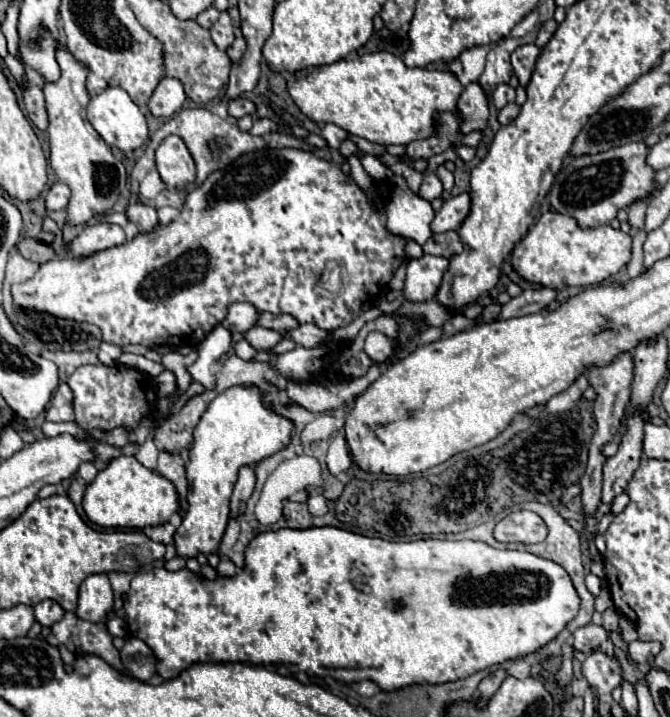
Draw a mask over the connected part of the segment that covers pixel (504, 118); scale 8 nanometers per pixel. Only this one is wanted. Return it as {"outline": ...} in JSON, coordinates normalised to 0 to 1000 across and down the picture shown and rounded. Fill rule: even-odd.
{"outline":[[[769,142],[757,145],[757,148],[745,156],[745,173],[748,173],[748,176],[763,173],[763,170],[772,165],[772,159],[775,159],[775,156],[778,156],[778,151],[775,151]]]}

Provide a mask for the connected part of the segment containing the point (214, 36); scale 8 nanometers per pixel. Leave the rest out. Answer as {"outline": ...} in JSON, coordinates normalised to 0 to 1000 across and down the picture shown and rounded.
{"outline":[[[330,17],[327,28],[315,36],[315,56],[318,56],[321,64],[330,67],[330,70],[339,70],[339,67],[348,61],[351,50],[348,50],[345,25],[342,25],[339,17]]]}

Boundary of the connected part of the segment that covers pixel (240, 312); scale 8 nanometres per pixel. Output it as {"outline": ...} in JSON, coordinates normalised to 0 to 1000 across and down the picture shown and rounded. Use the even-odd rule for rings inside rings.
{"outline":[[[348,421],[342,424],[342,435],[336,441],[336,446],[330,449],[330,455],[336,455],[342,463],[366,463],[372,457],[381,455],[387,435],[381,432],[378,424],[369,421]]]}

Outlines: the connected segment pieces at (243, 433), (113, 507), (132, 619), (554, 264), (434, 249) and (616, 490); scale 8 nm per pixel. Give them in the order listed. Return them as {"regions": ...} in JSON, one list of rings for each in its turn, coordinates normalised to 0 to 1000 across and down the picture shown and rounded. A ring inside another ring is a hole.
{"regions":[[[[348,538],[342,544],[336,544],[333,550],[327,550],[309,569],[309,575],[303,577],[300,589],[294,591],[288,608],[288,625],[282,628],[282,647],[279,653],[279,672],[282,672],[282,686],[279,686],[279,714],[273,720],[273,731],[270,736],[261,742],[258,759],[264,767],[264,775],[270,778],[291,778],[294,773],[321,773],[330,750],[336,745],[339,736],[339,725],[342,725],[342,695],[348,686],[348,678],[354,672],[354,658],[363,647],[378,650],[387,642],[416,630],[419,625],[425,625],[434,614],[434,600],[437,600],[437,589],[428,583],[413,580],[407,572],[396,569],[390,563],[390,547],[384,541],[363,541],[363,538]],[[273,742],[282,742],[282,750],[273,750]]],[[[201,636],[169,639],[124,689],[124,711],[136,728],[154,736],[216,736],[246,731],[267,709],[267,695],[258,675],[234,658],[210,650]]],[[[485,734],[485,736],[458,736],[458,739],[434,739],[434,736],[419,736],[413,742],[407,739],[399,739],[399,742],[390,742],[384,745],[375,759],[369,762],[366,767],[366,792],[360,795],[360,801],[351,801],[345,806],[324,806],[321,812],[312,812],[306,806],[294,806],[291,801],[285,801],[279,792],[273,795],[264,795],[264,798],[249,798],[246,792],[225,792],[219,801],[210,801],[204,798],[201,806],[196,809],[196,820],[193,820],[193,828],[190,828],[190,837],[187,837],[187,862],[190,862],[190,876],[199,887],[204,887],[207,893],[213,893],[231,912],[234,918],[234,940],[243,943],[246,948],[258,946],[258,943],[267,943],[276,932],[282,932],[282,926],[294,926],[294,921],[330,921],[330,923],[360,923],[360,926],[378,926],[378,929],[401,929],[401,926],[443,926],[446,932],[473,932],[473,941],[478,941],[478,932],[527,932],[527,937],[545,937],[545,948],[557,948],[563,951],[563,957],[569,962],[593,962],[593,960],[601,960],[601,957],[613,957],[613,954],[661,954],[661,951],[676,951],[676,948],[685,948],[685,946],[694,946],[694,943],[703,943],[715,934],[724,934],[730,929],[742,929],[742,926],[751,926],[757,921],[769,921],[775,915],[787,915],[787,912],[796,912],[801,909],[804,904],[810,904],[813,898],[819,898],[864,854],[864,842],[867,842],[867,834],[861,828],[861,823],[855,820],[855,812],[849,806],[849,801],[843,798],[843,792],[837,792],[834,787],[822,784],[822,781],[813,781],[807,775],[799,775],[793,770],[778,770],[778,767],[742,767],[742,764],[733,764],[721,756],[706,756],[706,753],[649,753],[649,750],[640,750],[640,753],[619,753],[619,756],[578,756],[578,753],[569,753],[569,750],[548,750],[548,748],[539,748],[539,745],[527,745],[527,742],[518,742],[518,739],[509,739],[509,736],[494,736],[494,734]]],[[[828,293],[810,296],[790,318],[787,329],[769,343],[763,354],[766,377],[787,393],[822,399],[837,404],[843,399],[882,399],[927,379],[942,363],[942,329],[915,315],[867,318],[852,301]]],[[[661,324],[661,326],[643,326],[643,332],[631,340],[631,351],[634,354],[646,354],[646,357],[661,357],[661,360],[673,360],[679,354],[685,354],[691,349],[688,335],[682,329],[682,324]]],[[[945,580],[939,586],[939,603],[927,608],[924,614],[924,630],[912,639],[906,639],[900,653],[900,692],[897,697],[903,703],[912,703],[915,695],[927,686],[933,686],[939,669],[945,667],[945,658],[951,656],[960,630],[957,630],[957,614],[960,614],[960,580]]]]}

